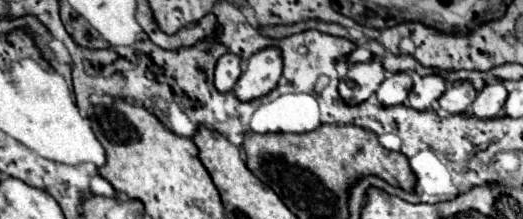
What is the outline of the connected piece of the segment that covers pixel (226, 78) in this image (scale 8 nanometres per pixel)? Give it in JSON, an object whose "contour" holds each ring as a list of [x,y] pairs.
{"contour":[[[227,52],[223,54],[219,60],[217,60],[217,68],[215,68],[215,88],[219,92],[229,92],[235,88],[235,82],[237,78],[241,76],[241,60],[239,56],[235,56],[233,52]]]}

